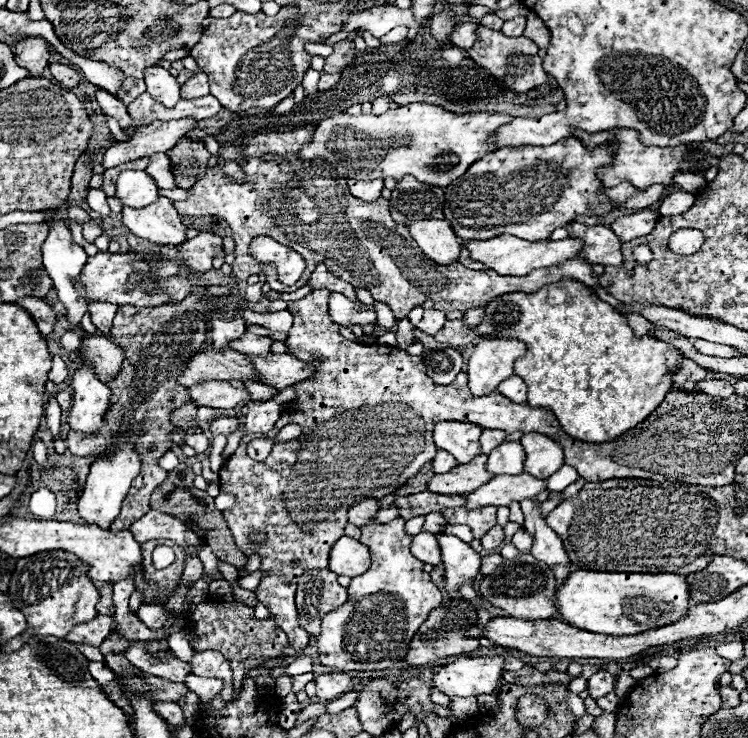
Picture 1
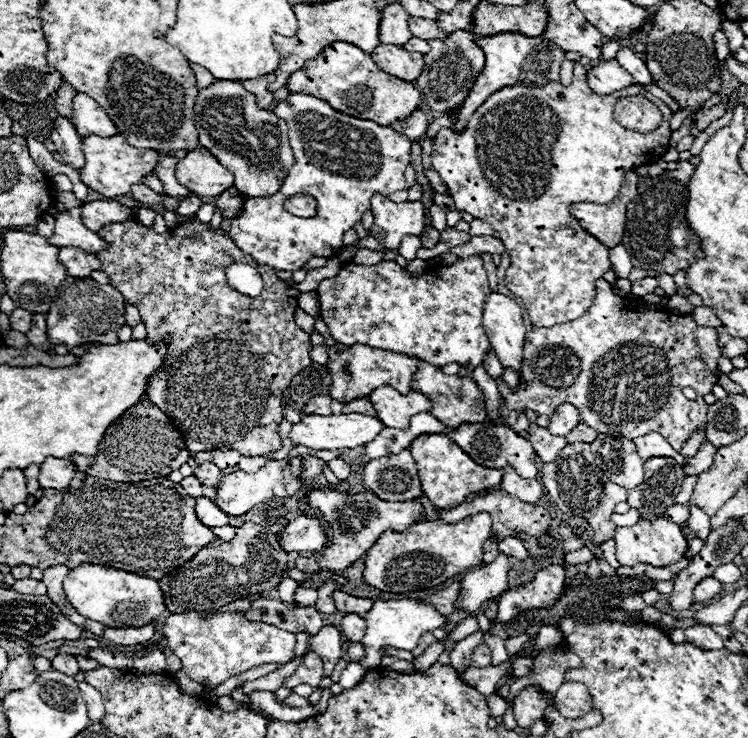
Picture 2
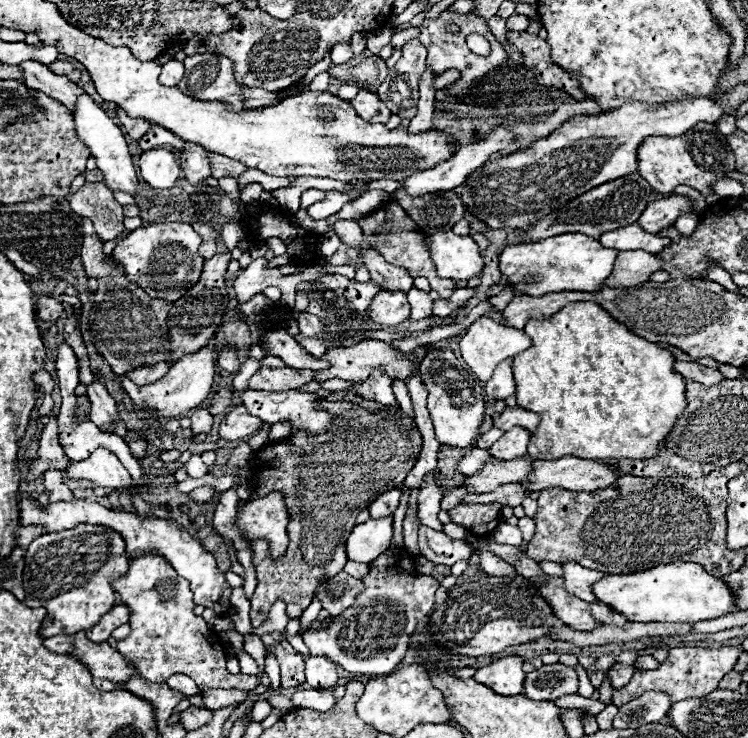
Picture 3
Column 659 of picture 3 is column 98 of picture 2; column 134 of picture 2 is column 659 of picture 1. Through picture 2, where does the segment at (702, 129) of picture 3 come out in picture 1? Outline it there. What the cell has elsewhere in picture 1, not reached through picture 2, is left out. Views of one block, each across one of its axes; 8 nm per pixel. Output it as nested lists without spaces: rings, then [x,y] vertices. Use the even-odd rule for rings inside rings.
[[[620,128],[620,130],[612,130],[612,132],[596,132],[596,134],[588,134],[588,132],[576,130],[572,136],[580,138],[584,142],[584,146],[588,146],[588,150],[594,150],[596,146],[608,146],[608,144],[618,142],[618,148],[614,152],[614,162],[608,164],[608,166],[604,166],[604,168],[600,168],[600,170],[596,170],[596,174],[602,180],[604,188],[612,188],[612,186],[616,186],[616,184],[620,184],[624,180],[632,182],[640,190],[646,190],[652,184],[672,186],[674,172],[690,172],[692,164],[696,160],[700,160],[700,156],[706,156],[704,168],[710,168],[710,166],[718,164],[718,158],[714,158],[710,154],[688,152],[686,144],[676,146],[676,148],[656,148],[656,146],[648,148],[648,146],[642,146],[642,142],[638,140],[638,132],[636,130],[628,130],[628,128]]]

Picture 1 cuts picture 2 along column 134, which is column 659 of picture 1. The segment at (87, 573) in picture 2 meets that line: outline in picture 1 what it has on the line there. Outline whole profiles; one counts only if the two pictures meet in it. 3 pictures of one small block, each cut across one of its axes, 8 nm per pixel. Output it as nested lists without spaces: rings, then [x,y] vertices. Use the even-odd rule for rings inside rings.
[[[574,570],[556,586],[556,616],[580,630],[630,636],[672,624],[686,616],[690,604],[688,582],[680,574],[640,574]]]

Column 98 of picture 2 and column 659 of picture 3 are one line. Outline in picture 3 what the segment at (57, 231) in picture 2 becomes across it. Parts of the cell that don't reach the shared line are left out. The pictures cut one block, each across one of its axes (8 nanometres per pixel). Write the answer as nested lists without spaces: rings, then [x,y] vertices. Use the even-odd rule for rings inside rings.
[[[630,224],[624,228],[616,228],[600,234],[600,244],[618,252],[624,250],[648,250],[652,254],[664,250],[670,242],[668,238],[660,238],[658,234],[648,234],[640,230],[638,224]]]

